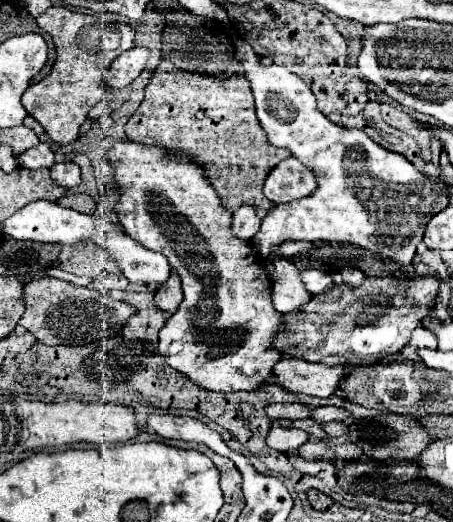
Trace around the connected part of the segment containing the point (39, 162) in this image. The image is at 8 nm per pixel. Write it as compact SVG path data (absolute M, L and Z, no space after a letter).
M40 144L18 156L18 164L26 168L50 168L54 164L54 152L48 144Z

